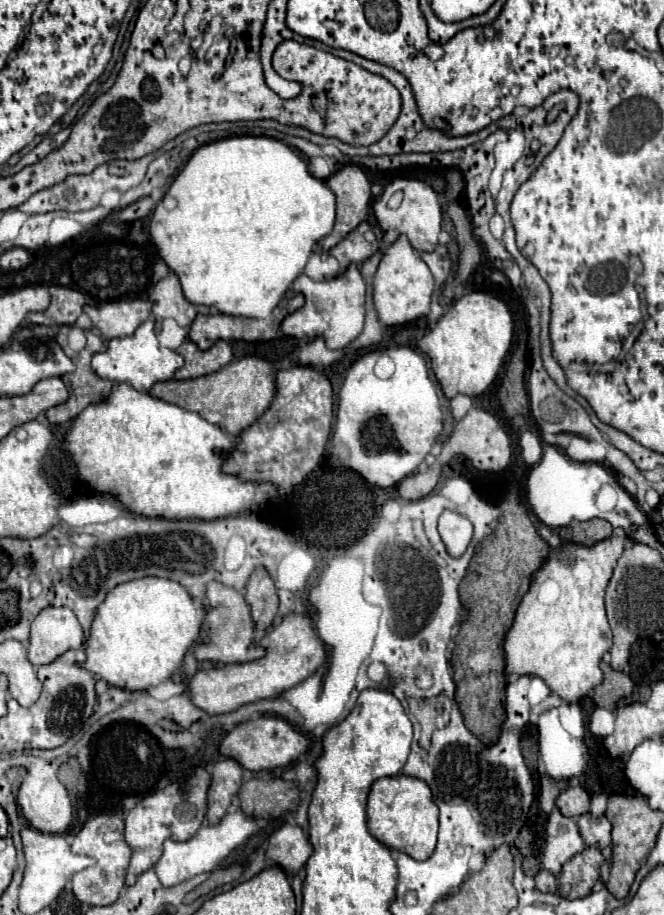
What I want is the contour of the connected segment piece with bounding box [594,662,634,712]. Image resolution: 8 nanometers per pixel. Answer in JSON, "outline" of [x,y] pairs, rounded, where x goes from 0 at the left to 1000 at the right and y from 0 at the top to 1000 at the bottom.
{"outline":[[[907,723],[904,730],[910,734],[910,745],[895,752],[895,767],[904,774],[913,774],[913,776],[925,778],[928,776],[928,769],[937,763],[943,763],[943,761],[952,758],[955,748],[952,748],[952,743],[949,743],[946,737],[922,732],[919,726],[913,726],[913,723]]]}

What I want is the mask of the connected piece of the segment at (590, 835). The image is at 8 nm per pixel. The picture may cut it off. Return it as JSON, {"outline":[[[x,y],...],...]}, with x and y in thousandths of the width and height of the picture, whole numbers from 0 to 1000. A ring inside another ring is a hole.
{"outline":[[[877,890],[870,894],[870,903],[873,903],[873,911],[880,916],[880,920],[886,925],[901,925],[901,927],[913,927],[919,922],[919,898],[916,894],[907,892],[895,892],[895,890]]]}

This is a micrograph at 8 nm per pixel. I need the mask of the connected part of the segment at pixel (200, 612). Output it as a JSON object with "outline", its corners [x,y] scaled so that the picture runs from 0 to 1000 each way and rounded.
{"outline":[[[217,630],[205,634],[193,634],[169,643],[157,658],[145,664],[145,673],[136,686],[136,695],[130,699],[130,723],[123,726],[130,732],[142,734],[166,750],[187,752],[187,754],[223,754],[247,743],[253,743],[277,723],[277,717],[286,708],[304,702],[304,682],[310,675],[307,664],[292,662],[292,654],[283,645],[256,632],[238,630]]]}

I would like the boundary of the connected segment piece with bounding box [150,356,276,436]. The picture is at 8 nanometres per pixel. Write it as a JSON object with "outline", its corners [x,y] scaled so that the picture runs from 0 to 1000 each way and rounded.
{"outline":[[[367,389],[346,396],[328,407],[289,413],[289,415],[253,415],[235,417],[226,426],[226,433],[259,439],[271,446],[283,446],[286,450],[298,450],[307,459],[319,459],[322,463],[337,463],[349,477],[361,474],[380,461],[386,461],[398,448],[410,442],[416,431],[416,404],[407,396],[386,389]]]}

